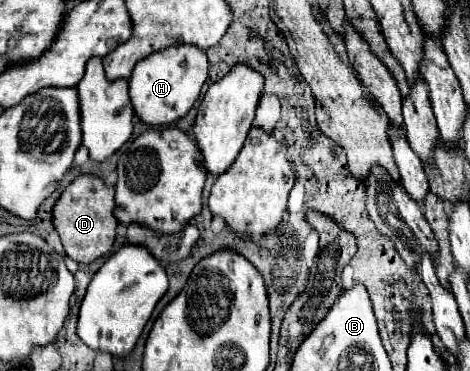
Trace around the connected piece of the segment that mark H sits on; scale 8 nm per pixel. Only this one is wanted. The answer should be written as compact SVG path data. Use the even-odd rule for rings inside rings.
M173 45L137 63L137 67L133 69L133 75L129 77L129 97L141 121L149 125L163 125L187 115L187 111L197 101L205 79L207 79L205 51L193 45L189 47Z

